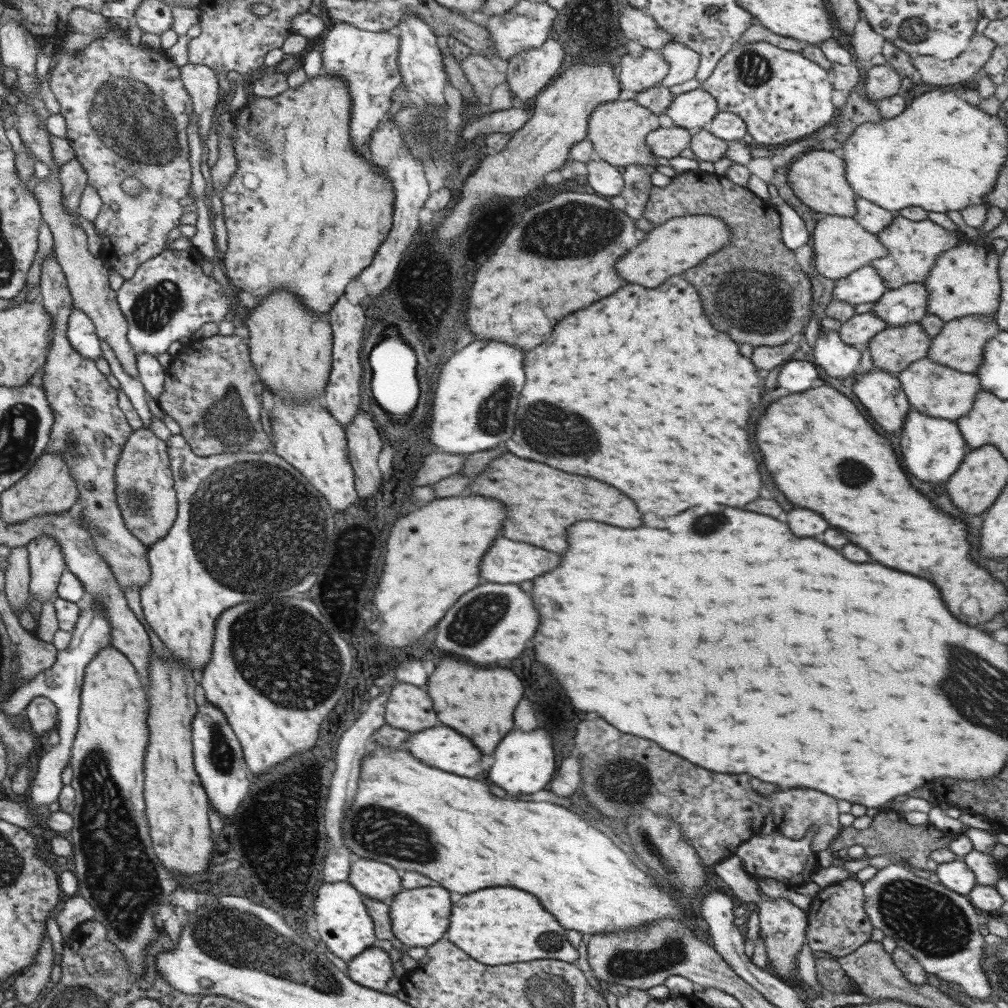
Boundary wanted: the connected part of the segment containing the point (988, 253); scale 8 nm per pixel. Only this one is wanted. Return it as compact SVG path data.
M982 241L958 242L953 248L946 250L940 254L935 263L929 269L927 278L922 282L928 292L928 312L938 316L944 323L949 322L959 317L969 315L987 315L994 316L999 302L999 279L997 274L998 269L998 254L993 250L985 250Z

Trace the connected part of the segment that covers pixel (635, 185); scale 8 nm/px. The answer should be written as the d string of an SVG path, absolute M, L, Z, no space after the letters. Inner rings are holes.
M629 165L620 171L623 189L618 196L625 199L625 208L622 211L632 219L642 218L644 206L649 197L649 189L652 186L651 181L649 181L649 174L653 172L653 168Z

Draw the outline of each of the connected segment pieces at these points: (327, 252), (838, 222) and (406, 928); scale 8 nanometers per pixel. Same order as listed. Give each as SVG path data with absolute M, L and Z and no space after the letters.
M320 73L313 78L308 78L295 88L288 87L279 95L271 98L258 97L253 95L241 109L234 113L233 118L233 152L237 160L236 169L233 171L231 180L221 192L222 215L226 228L226 251L222 260L224 276L226 276L230 286L235 291L245 290L251 294L253 302L261 302L263 296L273 292L275 288L293 292L303 306L307 306L309 312L315 316L323 316L325 312L331 310L331 306L337 302L337 298L345 292L345 286L371 264L371 260L376 255L376 250L387 236L391 226L392 202L395 198L393 189L389 181L384 176L384 172L369 162L368 157L363 158L355 153L351 147L349 139L350 120L350 96L346 87L346 82L338 76L329 76Z
M826 215L819 219L813 229L814 270L831 280L843 278L871 261L887 256L887 249L876 234L867 232L853 217Z
M424 886L411 890L401 890L393 896L389 904L389 918L391 932L395 939L399 940L407 948L427 948L441 940L441 936L449 928L449 910L451 900L449 892L441 886Z

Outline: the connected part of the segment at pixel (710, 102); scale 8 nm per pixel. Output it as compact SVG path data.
M701 88L673 95L664 112L675 127L688 131L706 128L717 113L716 100Z

